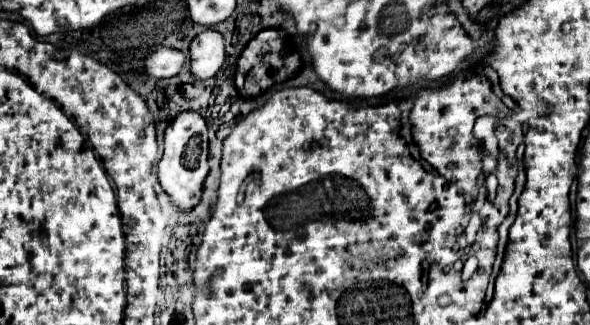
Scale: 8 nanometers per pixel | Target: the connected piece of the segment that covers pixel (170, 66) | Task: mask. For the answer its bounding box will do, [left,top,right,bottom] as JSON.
[146,47,184,77]

